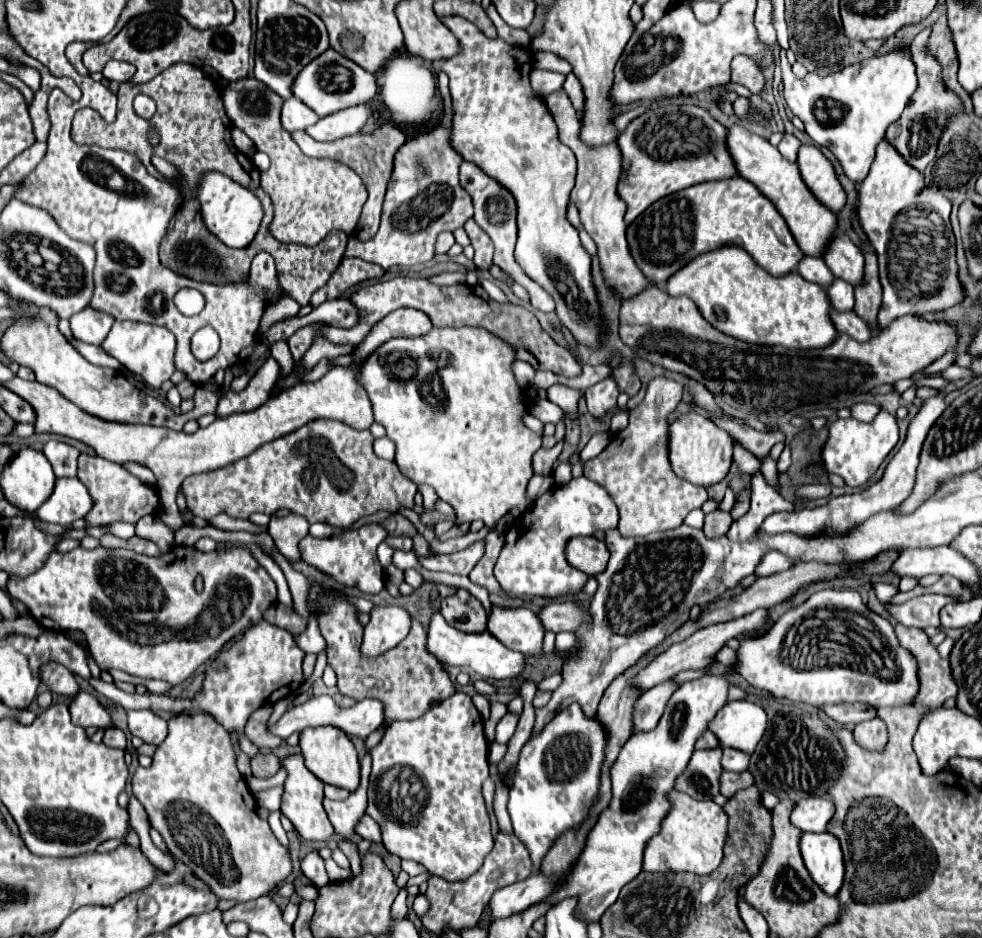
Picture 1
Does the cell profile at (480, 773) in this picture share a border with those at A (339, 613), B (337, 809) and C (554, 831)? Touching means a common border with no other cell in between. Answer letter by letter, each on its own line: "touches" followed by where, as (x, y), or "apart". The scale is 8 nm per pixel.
A: touches (412, 719)
B: touches (368, 782)
C: apart

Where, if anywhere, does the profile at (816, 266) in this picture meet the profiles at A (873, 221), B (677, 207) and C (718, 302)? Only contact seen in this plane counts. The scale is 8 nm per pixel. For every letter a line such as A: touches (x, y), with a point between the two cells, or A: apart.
A: apart
B: touches (799, 263)
C: touches (810, 281)

